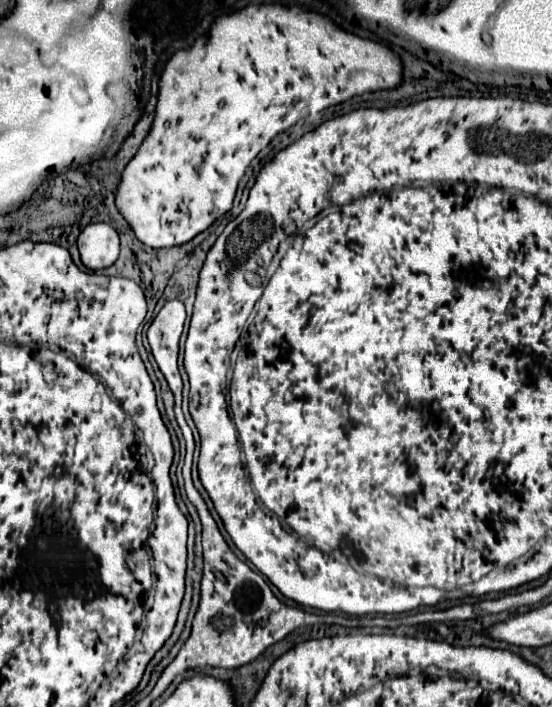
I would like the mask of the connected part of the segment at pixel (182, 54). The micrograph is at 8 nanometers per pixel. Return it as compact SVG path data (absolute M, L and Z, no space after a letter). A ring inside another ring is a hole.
M250 4L244 10L235 11L228 16L220 16L210 30L196 39L190 48L184 48L176 52L164 66L162 78L160 78L160 94L158 94L158 106L156 106L156 118L154 118L154 128L152 134L146 138L142 144L140 152L130 160L126 170L122 172L122 182L116 192L116 206L120 208L122 216L128 220L128 224L134 228L136 236L140 242L144 242L150 248L170 248L170 246L180 246L188 240L192 240L196 234L204 232L218 216L226 214L232 208L232 200L238 188L238 182L242 180L248 164L258 156L258 152L268 146L268 142L278 134L294 126L298 120L304 120L310 114L316 114L332 104L344 102L352 96L370 92L370 90L382 90L382 88L394 88L402 80L402 66L398 56L382 42L376 40L364 40L354 34L348 34L340 30L334 22L320 14L302 14L302 8L284 8L284 6L274 6L274 4Z

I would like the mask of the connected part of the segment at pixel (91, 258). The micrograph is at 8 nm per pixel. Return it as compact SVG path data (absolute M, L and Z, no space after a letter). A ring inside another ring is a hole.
M104 222L86 226L80 232L76 244L78 244L82 264L90 270L112 266L120 252L120 240L116 230Z

